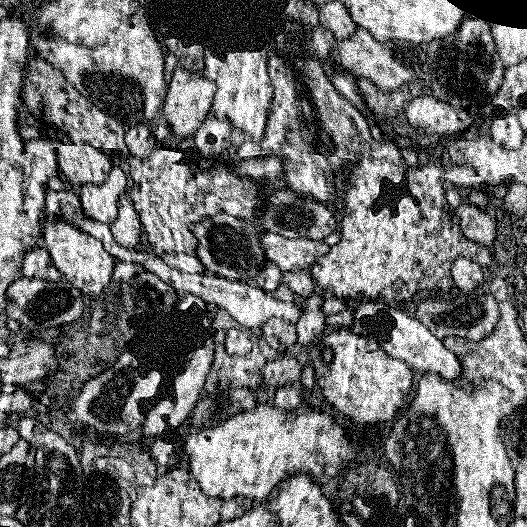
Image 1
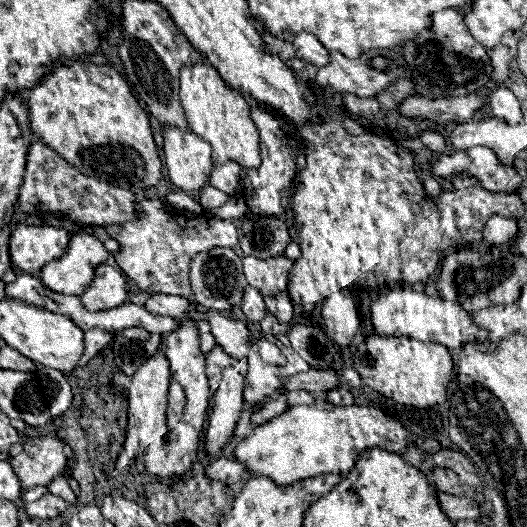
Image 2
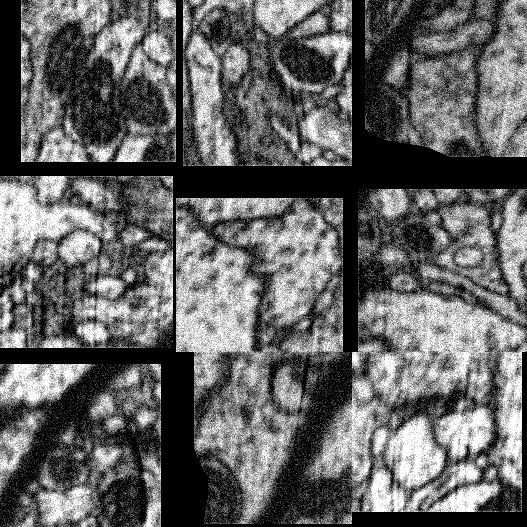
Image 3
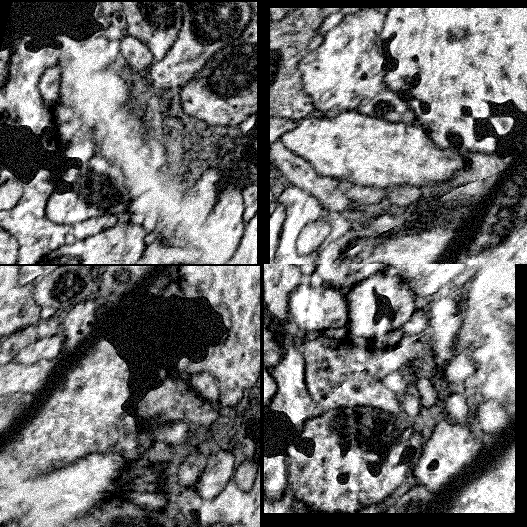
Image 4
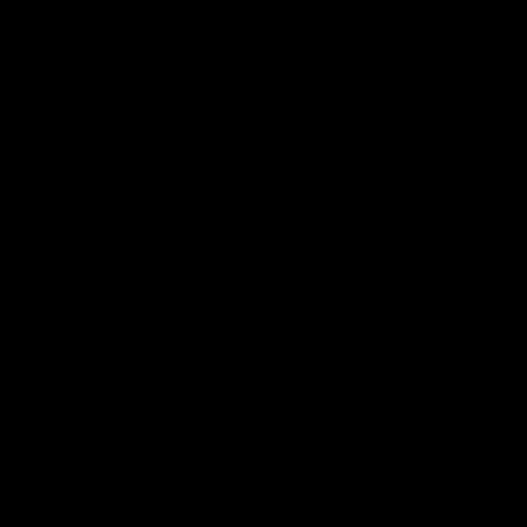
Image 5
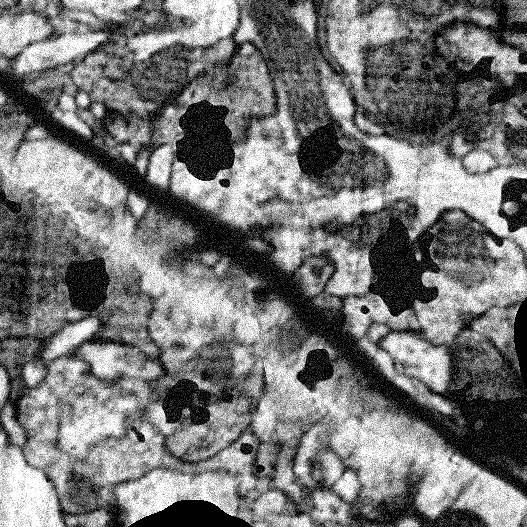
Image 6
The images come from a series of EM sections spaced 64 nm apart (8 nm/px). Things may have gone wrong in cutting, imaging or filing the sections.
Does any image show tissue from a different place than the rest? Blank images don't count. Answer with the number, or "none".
6

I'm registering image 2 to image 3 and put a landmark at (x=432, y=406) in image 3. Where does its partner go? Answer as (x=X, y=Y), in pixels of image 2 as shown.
(x=66, y=224)

